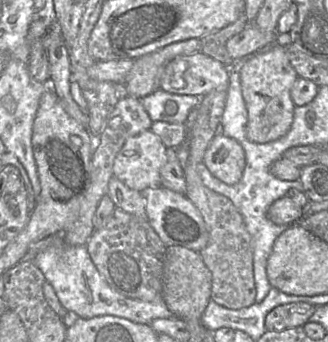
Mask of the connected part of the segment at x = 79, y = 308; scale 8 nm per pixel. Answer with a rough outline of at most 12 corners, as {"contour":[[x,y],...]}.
{"contour":[[61,235],[33,259],[70,317],[174,318],[115,291]]}

